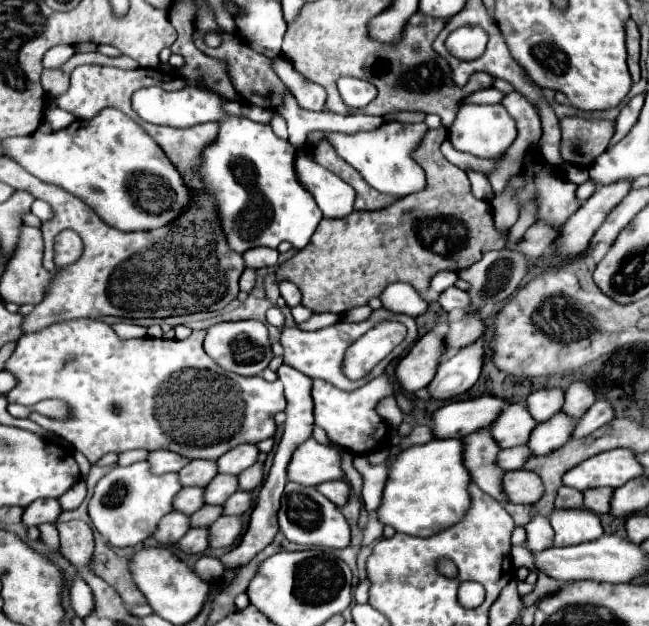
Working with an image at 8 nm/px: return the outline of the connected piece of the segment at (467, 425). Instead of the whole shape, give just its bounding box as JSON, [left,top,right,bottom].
[433,396,505,438]

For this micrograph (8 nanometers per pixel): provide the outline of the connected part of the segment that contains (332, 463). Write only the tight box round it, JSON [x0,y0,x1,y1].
[287,438,343,486]

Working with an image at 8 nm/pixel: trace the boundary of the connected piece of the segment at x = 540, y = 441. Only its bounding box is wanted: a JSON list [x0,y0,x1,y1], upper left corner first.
[527,412,575,456]

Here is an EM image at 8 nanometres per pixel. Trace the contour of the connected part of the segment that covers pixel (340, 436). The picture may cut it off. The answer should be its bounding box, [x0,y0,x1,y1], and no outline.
[311,376,393,454]

